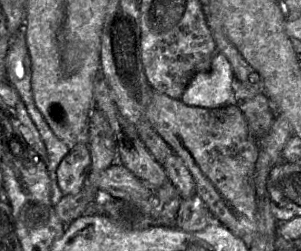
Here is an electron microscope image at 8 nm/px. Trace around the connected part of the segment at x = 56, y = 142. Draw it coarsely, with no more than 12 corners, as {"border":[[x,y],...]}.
{"border":[[31,82],[17,92],[46,146],[46,167],[55,179],[73,145],[53,133],[35,105]]}

